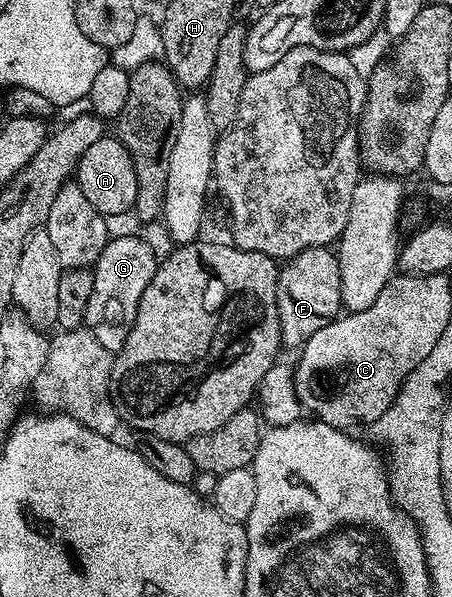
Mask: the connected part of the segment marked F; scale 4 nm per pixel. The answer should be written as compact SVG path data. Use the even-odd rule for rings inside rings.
M332 247L308 248L288 257L277 273L277 309L281 342L286 349L300 350L311 338L342 315L340 272L337 253Z

